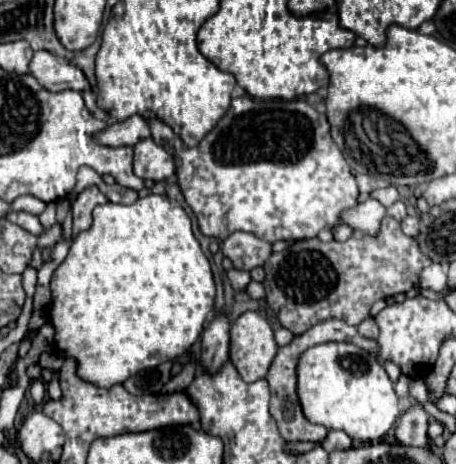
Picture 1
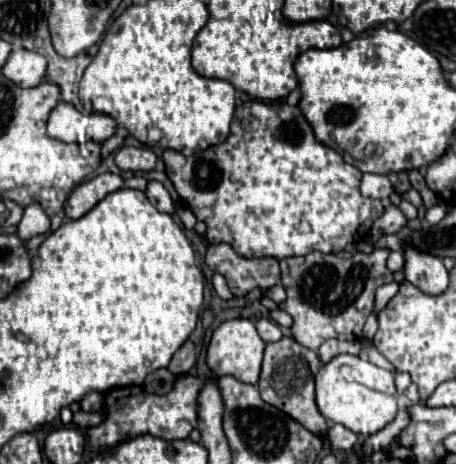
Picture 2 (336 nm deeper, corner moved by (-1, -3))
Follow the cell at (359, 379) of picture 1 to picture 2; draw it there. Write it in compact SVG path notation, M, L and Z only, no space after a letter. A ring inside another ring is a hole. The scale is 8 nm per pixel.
M341 354L331 362L323 364L315 376L317 388L317 406L319 412L337 424L343 424L355 434L371 436L377 430L385 428L399 410L399 394L393 382L393 374L371 364L367 358Z

